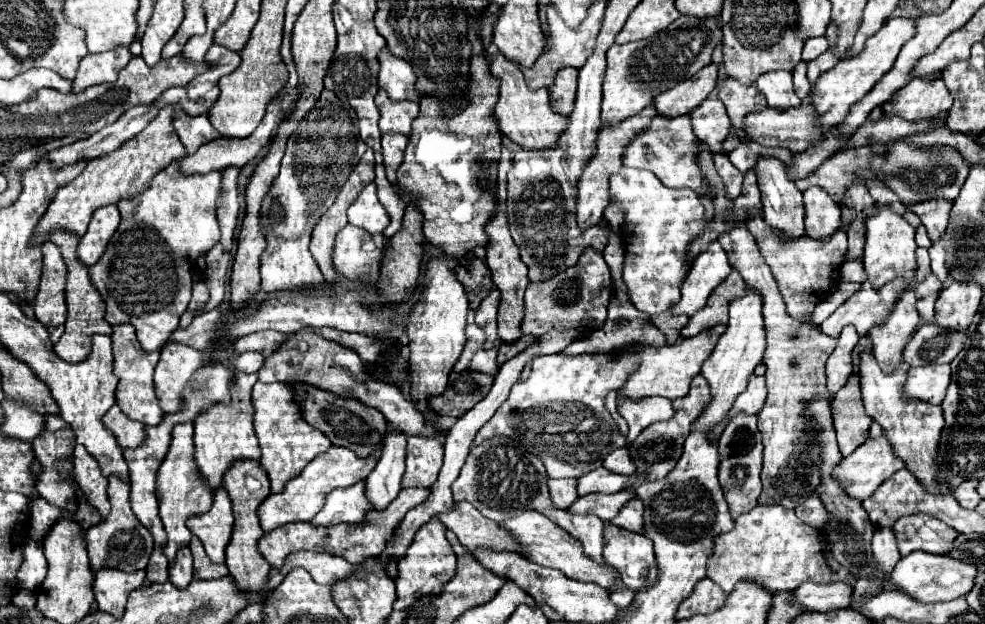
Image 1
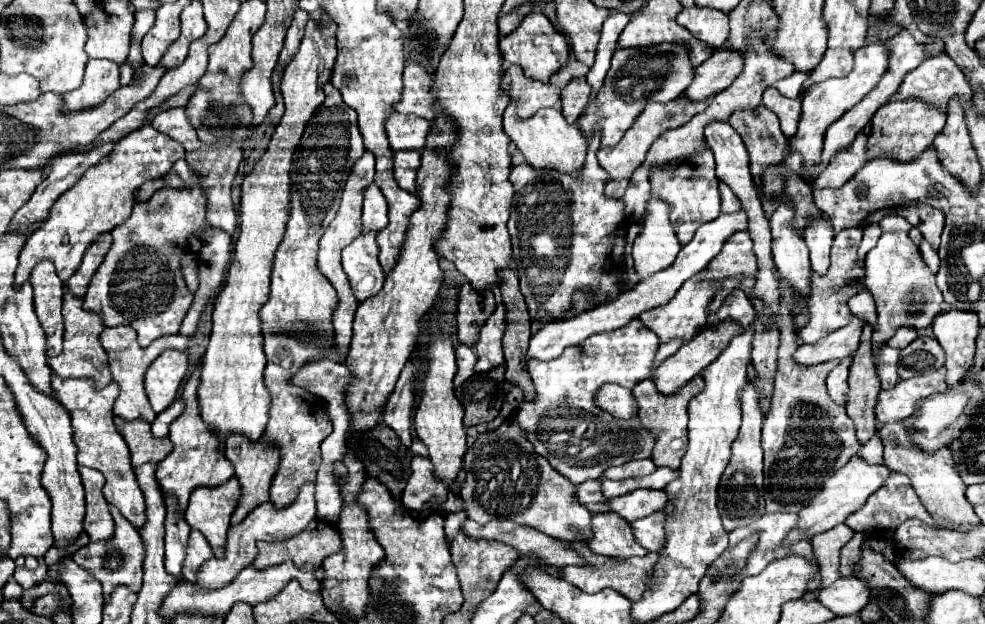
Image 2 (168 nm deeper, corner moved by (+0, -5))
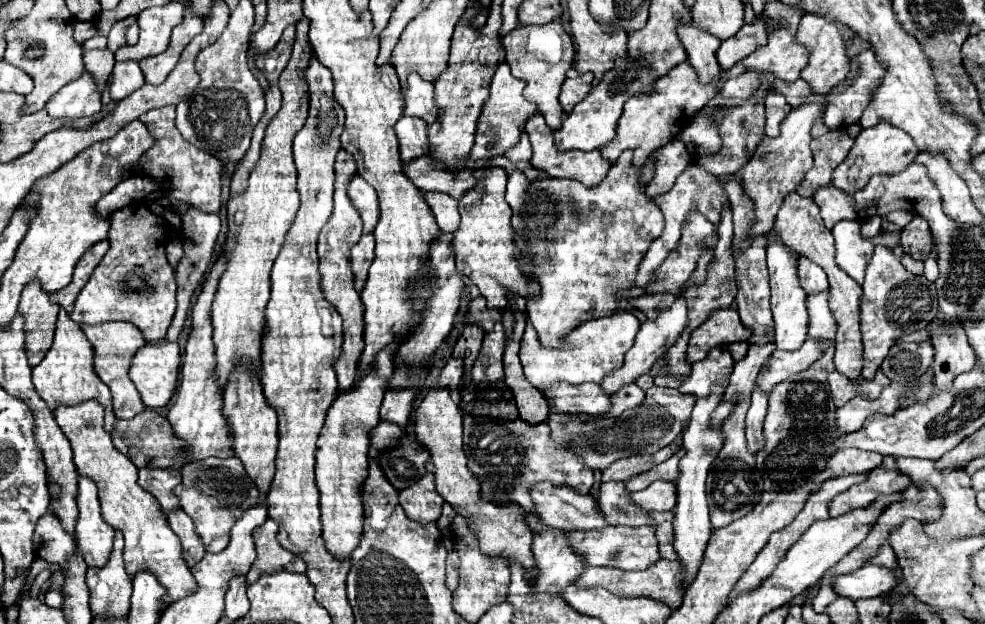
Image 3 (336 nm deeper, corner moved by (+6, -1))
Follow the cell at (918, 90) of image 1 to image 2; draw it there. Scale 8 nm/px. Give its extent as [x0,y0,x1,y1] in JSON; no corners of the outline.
[868,100,946,160]

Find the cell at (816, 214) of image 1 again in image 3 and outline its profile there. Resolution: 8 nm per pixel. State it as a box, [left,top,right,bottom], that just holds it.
[798,256,830,296]

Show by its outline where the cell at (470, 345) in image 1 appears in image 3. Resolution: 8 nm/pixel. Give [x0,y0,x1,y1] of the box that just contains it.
[438,358,462,390]

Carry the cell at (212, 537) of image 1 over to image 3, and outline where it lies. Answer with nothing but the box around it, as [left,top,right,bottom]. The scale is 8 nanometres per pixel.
[176,456,264,552]

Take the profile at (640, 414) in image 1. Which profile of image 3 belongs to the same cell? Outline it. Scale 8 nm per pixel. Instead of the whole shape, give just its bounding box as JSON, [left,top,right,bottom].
[542,384,610,414]

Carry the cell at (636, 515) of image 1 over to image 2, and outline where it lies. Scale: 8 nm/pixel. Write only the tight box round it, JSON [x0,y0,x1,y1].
[630,512,664,552]

